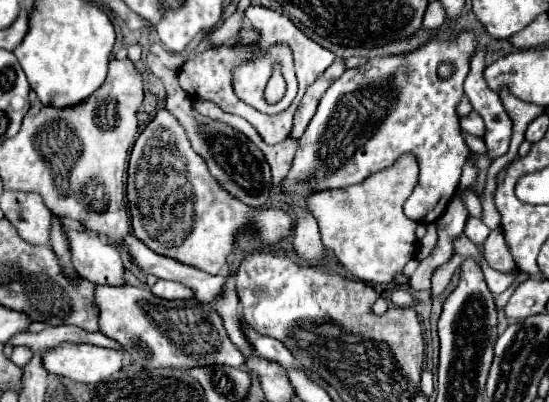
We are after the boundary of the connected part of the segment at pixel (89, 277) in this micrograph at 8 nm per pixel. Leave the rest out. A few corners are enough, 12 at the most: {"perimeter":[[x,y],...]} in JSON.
{"perimeter":[[68,231],[72,263],[94,285],[126,285],[114,245]]}

